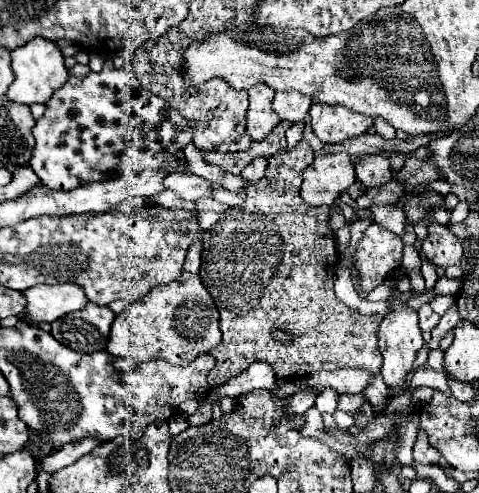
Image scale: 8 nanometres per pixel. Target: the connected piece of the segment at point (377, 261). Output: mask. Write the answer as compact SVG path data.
M370 224L360 238L354 252L354 268L360 274L360 286L370 292L382 284L402 262L402 242L400 236L390 230Z

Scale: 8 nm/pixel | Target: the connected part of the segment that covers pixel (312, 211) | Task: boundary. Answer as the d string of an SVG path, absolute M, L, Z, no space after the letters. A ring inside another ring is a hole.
M306 140L298 142L298 146L294 150L284 150L280 154L274 154L268 158L268 168L266 168L266 176L248 186L246 188L246 200L238 206L234 206L232 210L224 212L220 216L220 220L202 234L202 244L204 244L204 252L202 252L202 264L200 264L200 278L206 286L206 290L210 292L210 296L214 298L216 302L216 308L220 312L220 330L222 330L222 342L210 352L214 358L216 358L216 366L210 370L210 376L208 376L208 384L210 386L216 386L216 384L224 384L226 380L230 380L232 376L236 376L238 372L246 370L252 362L266 362L272 366L272 370L278 374L278 376L292 376L292 378L304 378L304 376L310 376L312 372L316 370L336 370L336 368L362 368L362 370L368 370L368 372L374 372L378 374L380 372L380 366L382 366L382 356L378 352L378 324L382 322L383 317L378 315L366 316L344 306L336 296L334 296L334 288L332 288L332 280L334 280L334 272L338 268L338 250L336 250L336 240L334 240L334 234L328 226L328 212L330 208L328 206L318 206L318 208L312 208L308 206L302 196L300 196L300 184L302 184L302 172L304 168L308 168L314 160L314 151ZM274 330L284 330L292 336L290 342L278 342L276 338L272 338L272 332Z

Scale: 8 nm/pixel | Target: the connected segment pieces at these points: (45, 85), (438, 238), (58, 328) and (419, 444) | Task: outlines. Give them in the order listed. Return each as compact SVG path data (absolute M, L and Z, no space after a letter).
M34 38L28 44L24 44L22 48L14 50L12 52L12 68L14 68L16 80L8 88L6 98L16 104L26 104L26 106L46 104L50 100L50 96L54 94L54 90L58 90L68 78L68 70L64 66L64 56L60 54L58 46L44 38Z
M432 222L428 226L428 238L420 246L420 256L426 256L432 266L448 268L452 264L460 264L462 260L462 244L452 234L446 224Z
M88 302L86 308L70 312L52 322L52 336L74 352L98 352L108 344L114 312L108 306Z
M420 432L418 438L416 438L414 460L416 462L422 462L422 464L438 464L440 462L440 452L428 444L424 432Z

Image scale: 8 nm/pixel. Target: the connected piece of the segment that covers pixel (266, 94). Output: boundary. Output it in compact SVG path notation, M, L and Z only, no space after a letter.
M256 84L248 90L248 112L246 112L246 132L252 140L264 140L280 122L276 112L272 110L274 90L266 84Z

